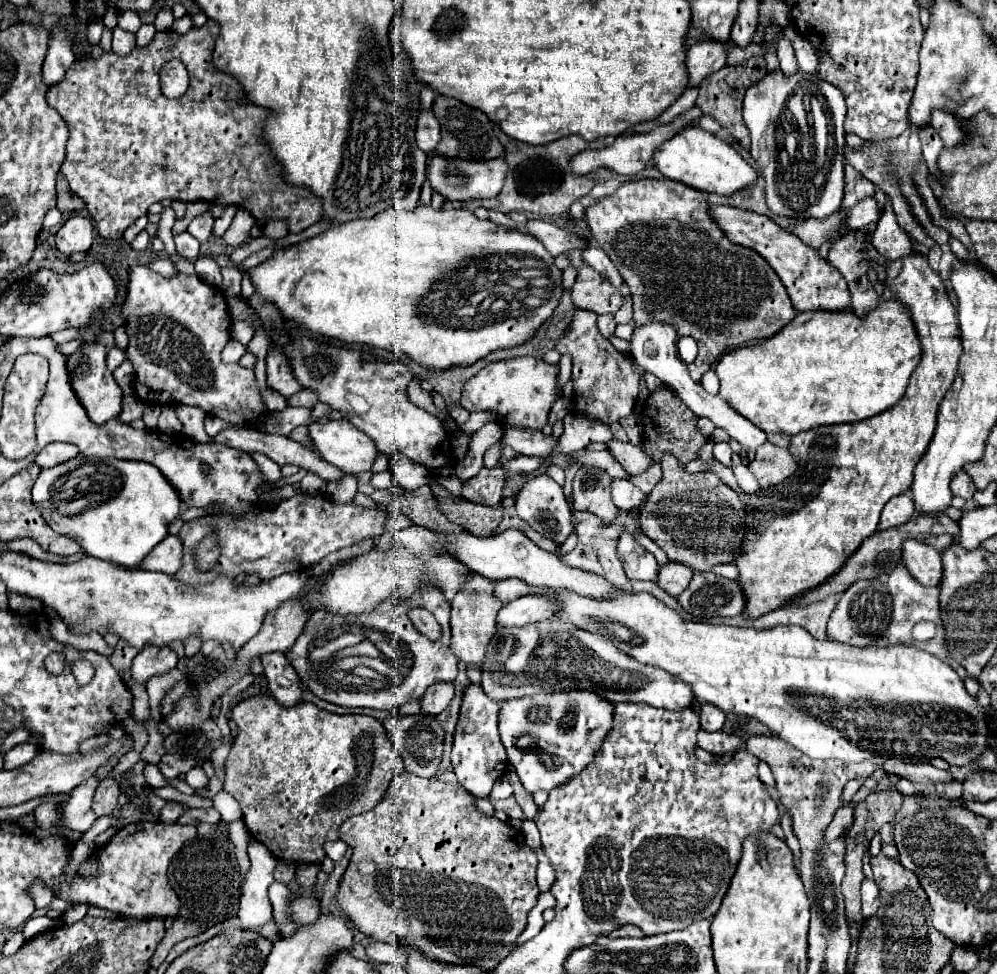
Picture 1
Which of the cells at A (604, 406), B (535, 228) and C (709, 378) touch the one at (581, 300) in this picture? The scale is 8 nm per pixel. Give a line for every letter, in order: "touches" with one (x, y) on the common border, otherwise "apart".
A: touches (588, 310)
B: touches (573, 248)
C: apart

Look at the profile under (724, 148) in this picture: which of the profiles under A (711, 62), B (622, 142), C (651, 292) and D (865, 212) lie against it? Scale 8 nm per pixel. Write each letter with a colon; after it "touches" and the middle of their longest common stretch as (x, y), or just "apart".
A: apart
B: touches (668, 138)
C: touches (686, 184)
D: apart

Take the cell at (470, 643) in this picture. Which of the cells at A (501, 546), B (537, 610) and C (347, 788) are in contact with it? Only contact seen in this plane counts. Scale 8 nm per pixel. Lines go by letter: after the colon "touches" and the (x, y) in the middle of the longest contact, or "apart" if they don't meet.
A: touches (483, 576)
B: touches (495, 615)
C: apart

